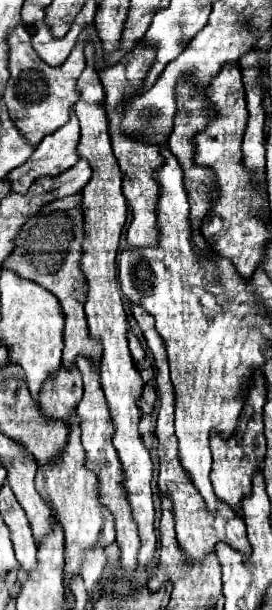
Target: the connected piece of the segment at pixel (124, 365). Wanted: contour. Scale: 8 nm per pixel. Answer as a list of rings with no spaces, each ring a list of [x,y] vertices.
[[[86,46],[86,70],[82,72],[78,80],[78,88],[82,92],[80,100],[74,104],[76,116],[80,120],[80,144],[78,154],[84,156],[92,166],[92,178],[82,190],[82,208],[84,208],[84,254],[82,254],[82,272],[88,280],[88,298],[86,298],[86,318],[88,318],[88,330],[92,332],[92,338],[96,338],[102,346],[102,360],[100,360],[100,376],[102,376],[102,390],[110,408],[112,424],[114,424],[114,448],[118,452],[118,458],[122,462],[122,488],[126,490],[128,504],[132,508],[132,516],[138,524],[140,534],[140,552],[138,552],[138,568],[148,568],[154,562],[156,552],[156,532],[154,532],[154,502],[152,502],[152,460],[150,452],[142,442],[142,436],[138,432],[140,422],[140,408],[138,398],[142,394],[142,378],[138,374],[138,368],[130,356],[128,350],[128,320],[126,310],[122,304],[120,284],[118,284],[118,270],[116,270],[116,254],[120,244],[120,234],[126,224],[126,198],[122,194],[122,174],[118,168],[118,162],[112,154],[110,146],[110,132],[108,132],[108,120],[104,110],[98,106],[104,100],[104,88],[100,84],[100,78],[94,70],[94,48]]]

